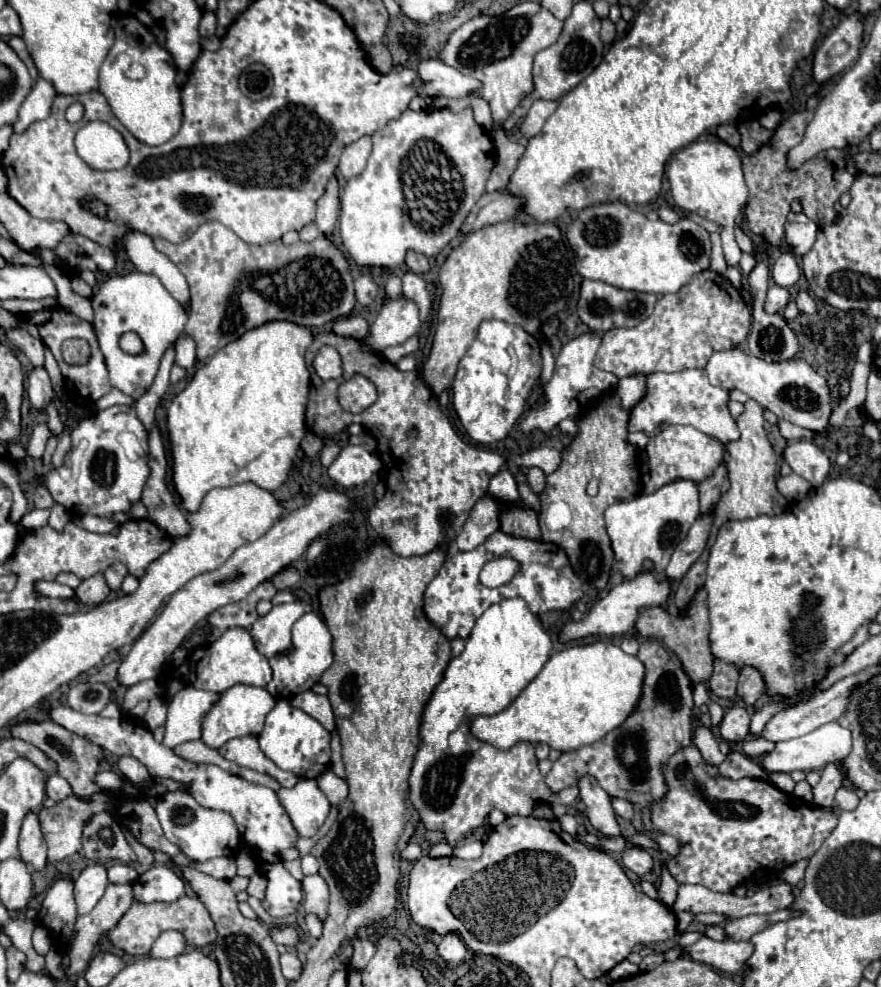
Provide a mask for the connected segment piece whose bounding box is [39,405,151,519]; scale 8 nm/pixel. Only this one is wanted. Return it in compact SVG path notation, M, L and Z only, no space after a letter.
M115 405L105 411L95 411L83 419L77 429L73 429L71 453L65 457L63 467L53 469L47 477L39 479L45 483L57 503L67 511L83 515L97 515L111 519L117 513L127 513L133 503L141 499L141 491L149 479L149 461L147 455L143 461L129 461L123 453L123 447L117 441L117 435L123 431L137 433L137 437L147 443L147 429L135 413L135 405Z

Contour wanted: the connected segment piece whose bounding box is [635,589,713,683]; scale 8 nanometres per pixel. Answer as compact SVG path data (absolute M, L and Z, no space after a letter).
M705 589L697 591L695 599L687 607L685 617L677 615L677 617L669 619L669 613L661 607L641 609L639 617L635 621L635 631L641 637L661 639L667 645L667 649L671 649L675 653L675 657L681 661L681 665L685 667L685 673L689 675L689 679L693 683L701 683L701 681L707 681L711 677L713 655L711 655L711 647L709 647L709 615L707 615L707 593L705 593Z

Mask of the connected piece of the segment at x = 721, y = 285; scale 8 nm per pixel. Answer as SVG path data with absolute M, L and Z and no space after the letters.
M703 271L697 273L679 293L669 293L659 297L655 311L651 317L641 321L637 327L631 329L611 329L603 335L603 343L597 351L595 365L603 371L613 373L617 379L629 377L629 375L649 375L655 371L675 373L683 369L703 369L713 355L713 351L721 349L733 349L741 345L747 339L751 327L751 311L745 305L741 293L719 273L715 271Z

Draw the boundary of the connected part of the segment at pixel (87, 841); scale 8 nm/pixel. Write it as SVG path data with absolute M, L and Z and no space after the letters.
M97 813L83 829L83 855L91 861L105 863L109 859L121 863L135 863L137 855L127 843L121 827L111 813Z

